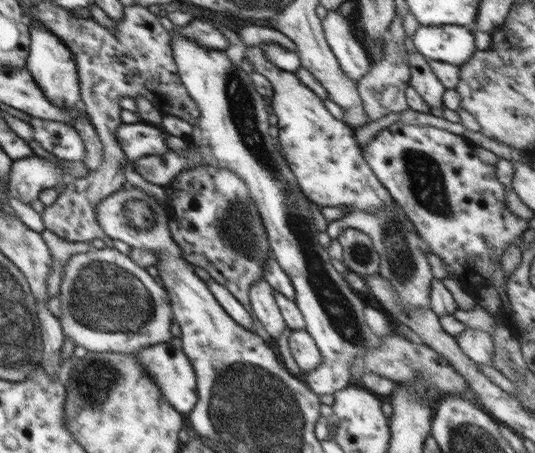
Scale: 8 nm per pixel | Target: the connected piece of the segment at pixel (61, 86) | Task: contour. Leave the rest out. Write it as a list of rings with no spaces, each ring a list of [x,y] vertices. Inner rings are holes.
[[[30,18],[28,26],[31,43],[25,66],[50,102],[60,108],[72,108],[81,100],[79,71],[76,68],[72,51],[65,44],[62,44],[62,41],[55,34],[43,28],[41,24],[37,24],[33,18]]]

